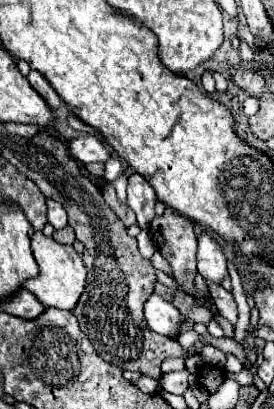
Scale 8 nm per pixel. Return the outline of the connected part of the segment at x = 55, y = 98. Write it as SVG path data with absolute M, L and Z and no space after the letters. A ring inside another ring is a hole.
M30 71L30 73L28 73L28 81L30 81L30 85L48 101L48 105L50 105L52 109L58 109L58 105L62 103L62 101L60 101L60 95L56 95L56 91L50 87L50 83L44 79L44 75L40 75L38 71Z

